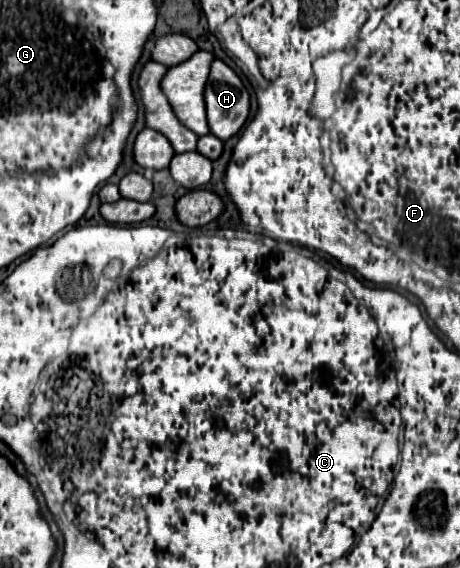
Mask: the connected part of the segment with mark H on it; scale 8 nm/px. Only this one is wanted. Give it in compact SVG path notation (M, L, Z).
M216 59L210 69L210 79L206 85L206 111L208 111L210 133L222 141L228 141L230 137L234 137L244 127L250 115L250 91L244 87L236 71L220 59Z

